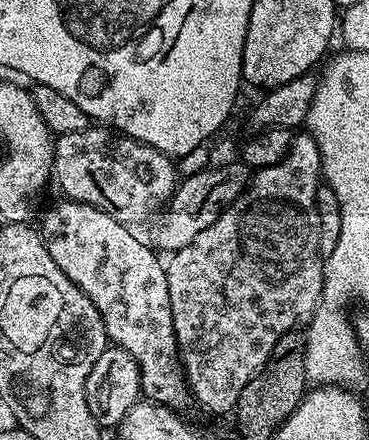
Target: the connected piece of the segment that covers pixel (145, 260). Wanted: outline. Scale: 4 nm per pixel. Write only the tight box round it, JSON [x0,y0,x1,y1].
[39,198,191,410]

